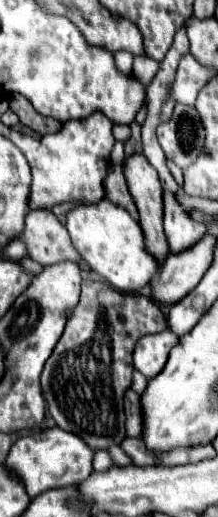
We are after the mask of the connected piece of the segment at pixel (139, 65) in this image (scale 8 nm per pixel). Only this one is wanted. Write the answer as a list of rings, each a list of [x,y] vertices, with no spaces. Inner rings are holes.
[[[142,57],[142,59],[134,59],[134,73],[138,77],[138,81],[144,85],[145,89],[150,85],[150,81],[154,79],[156,71],[160,69],[160,63],[150,59],[150,57]]]

